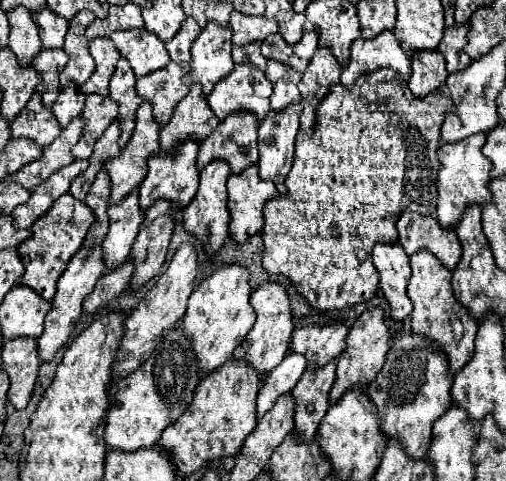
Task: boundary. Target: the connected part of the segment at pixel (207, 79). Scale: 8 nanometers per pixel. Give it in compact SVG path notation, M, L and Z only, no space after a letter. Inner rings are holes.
M209 21L195 43L191 45L191 71L185 75L185 83L201 83L203 93L209 95L219 79L231 73L231 29Z

